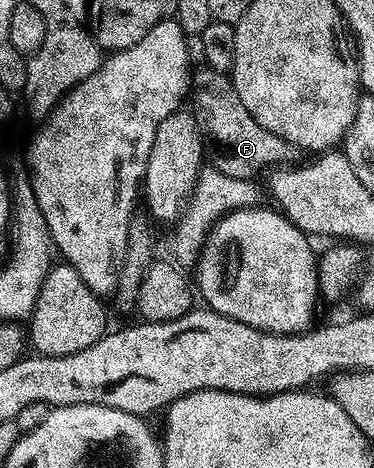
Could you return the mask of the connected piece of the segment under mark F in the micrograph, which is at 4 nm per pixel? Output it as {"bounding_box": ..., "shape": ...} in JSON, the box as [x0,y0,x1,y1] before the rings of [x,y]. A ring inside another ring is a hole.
{"bounding_box":[189,69,300,180],"shape":[[[210,69],[196,70],[193,90],[189,95],[189,107],[203,134],[206,154],[210,162],[211,159],[215,162],[212,163],[214,170],[223,171],[234,179],[254,180],[255,175],[261,174],[270,163],[295,165],[300,162],[300,152],[294,145],[286,143],[253,121],[249,109],[241,105],[241,97],[237,97],[237,89],[231,84],[230,74]]]}

